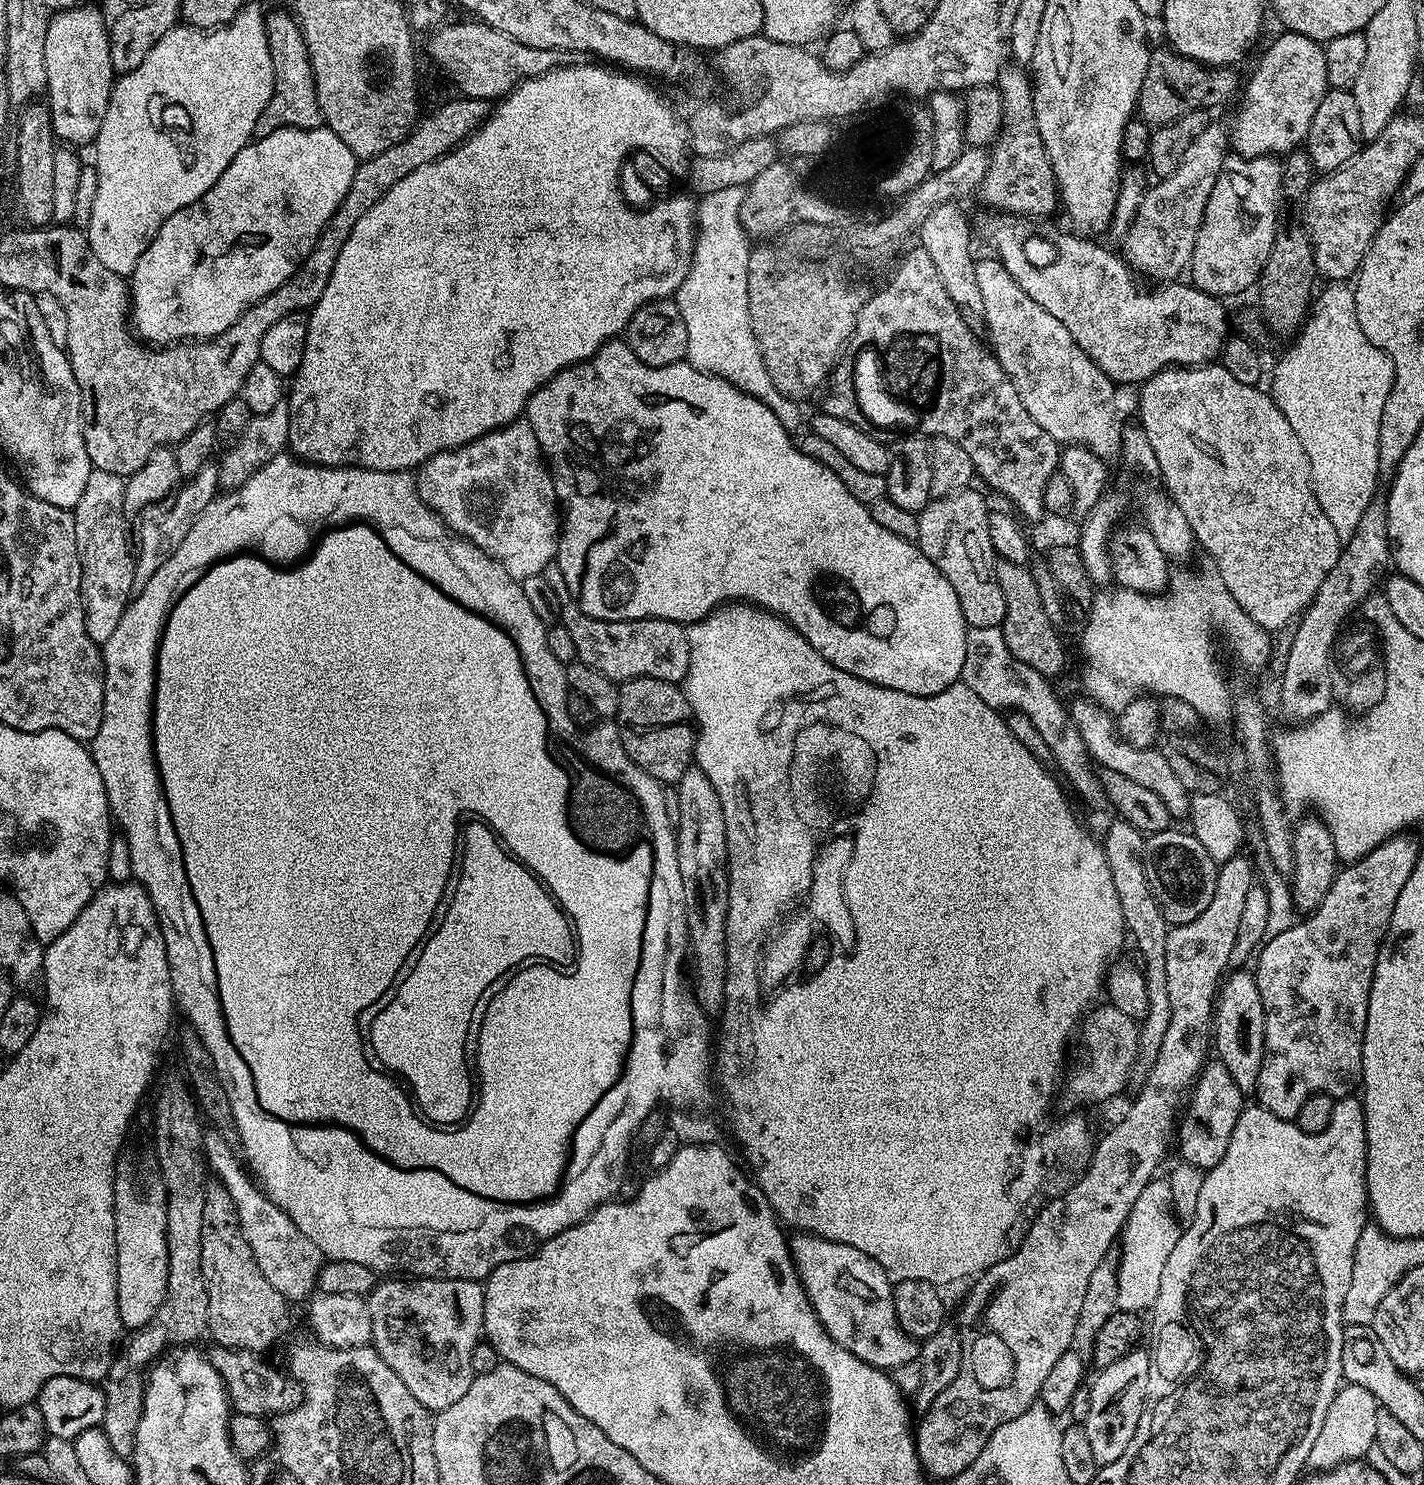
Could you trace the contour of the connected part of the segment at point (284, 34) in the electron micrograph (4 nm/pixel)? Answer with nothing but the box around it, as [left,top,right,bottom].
[252,8,324,138]

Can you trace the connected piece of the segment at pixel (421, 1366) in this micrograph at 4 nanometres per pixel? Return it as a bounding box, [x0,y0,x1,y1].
[366,1278,484,1414]

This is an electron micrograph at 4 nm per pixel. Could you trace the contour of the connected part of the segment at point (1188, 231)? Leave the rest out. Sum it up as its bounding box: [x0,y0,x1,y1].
[1122,122,1230,282]

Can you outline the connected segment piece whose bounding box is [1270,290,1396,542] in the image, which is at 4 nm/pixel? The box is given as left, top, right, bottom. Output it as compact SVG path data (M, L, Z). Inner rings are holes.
M1346 291L1345 296L1340 292L1328 292L1320 297L1317 295L1310 312L1312 316L1316 315L1316 328L1301 327L1292 340L1297 339L1293 342L1292 349L1277 362L1273 372L1271 369L1270 395L1278 410L1286 414L1286 422L1290 422L1294 434L1298 434L1302 450L1306 450L1312 489L1318 498L1318 506L1322 506L1322 514L1326 514L1326 518L1333 523L1340 540L1346 542L1358 528L1362 514L1366 514L1366 508L1378 496L1376 480L1381 479L1378 434L1382 410L1394 386L1396 371L1388 355L1378 350L1378 346L1374 346L1366 334L1362 334L1362 326L1358 326L1354 291Z

